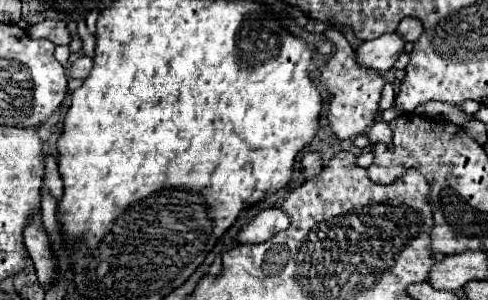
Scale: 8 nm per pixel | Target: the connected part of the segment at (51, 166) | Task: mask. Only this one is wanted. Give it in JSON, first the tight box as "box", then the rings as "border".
{"box":[44,153,64,201],"border":[[[48,153],[46,155],[46,175],[44,175],[44,185],[46,189],[52,193],[52,197],[56,201],[62,199],[64,195],[64,187],[62,187],[62,177],[58,173],[58,165],[56,165],[56,159]]]}

